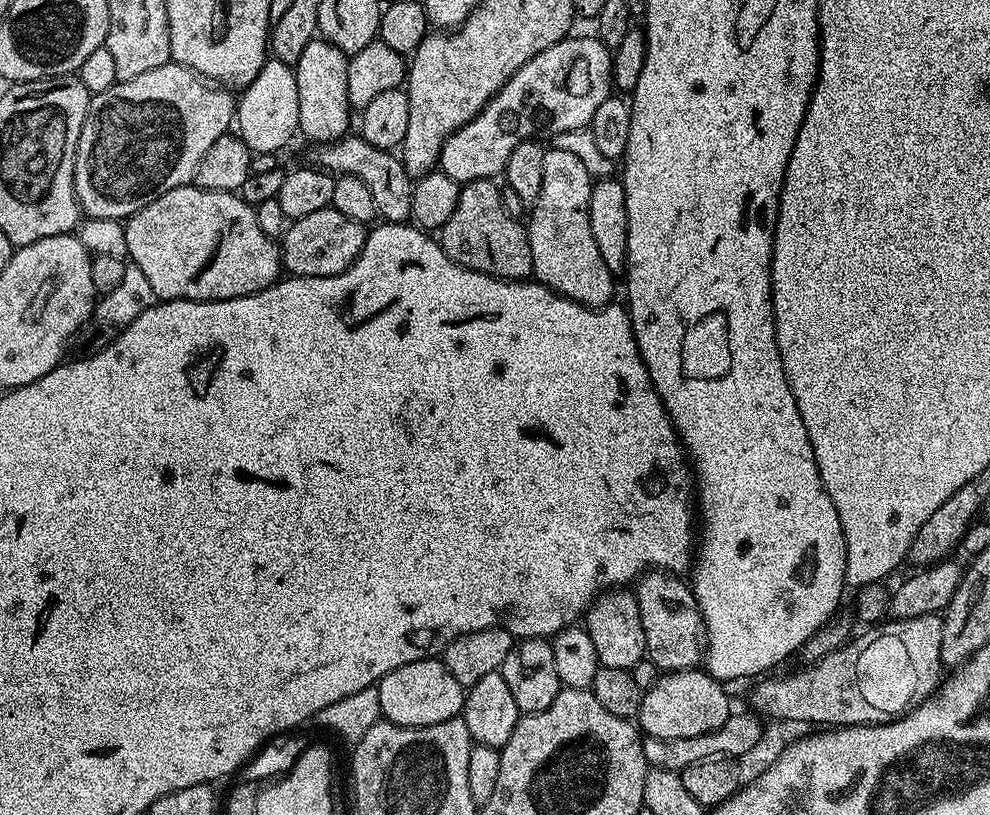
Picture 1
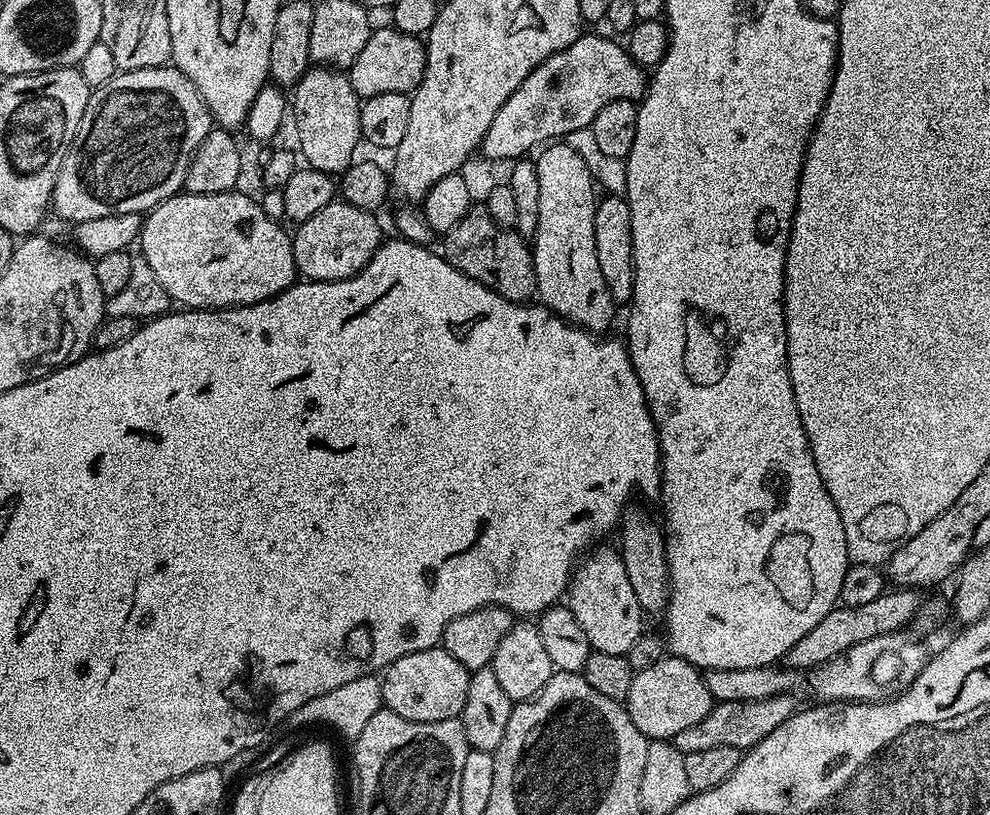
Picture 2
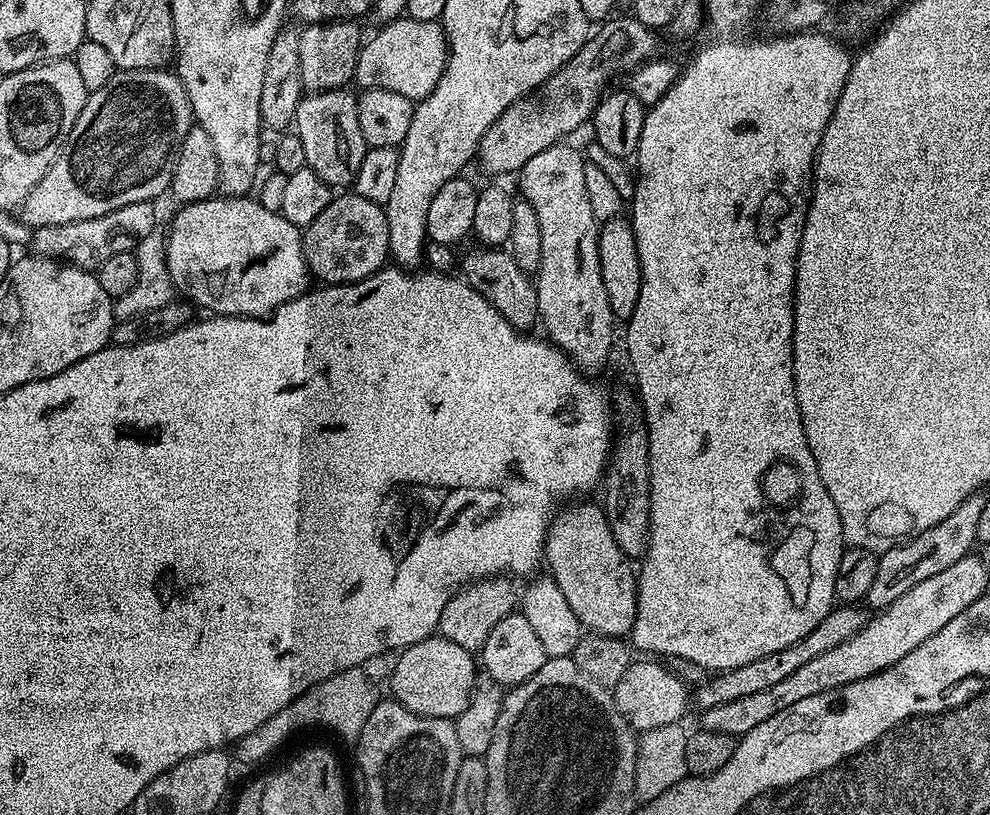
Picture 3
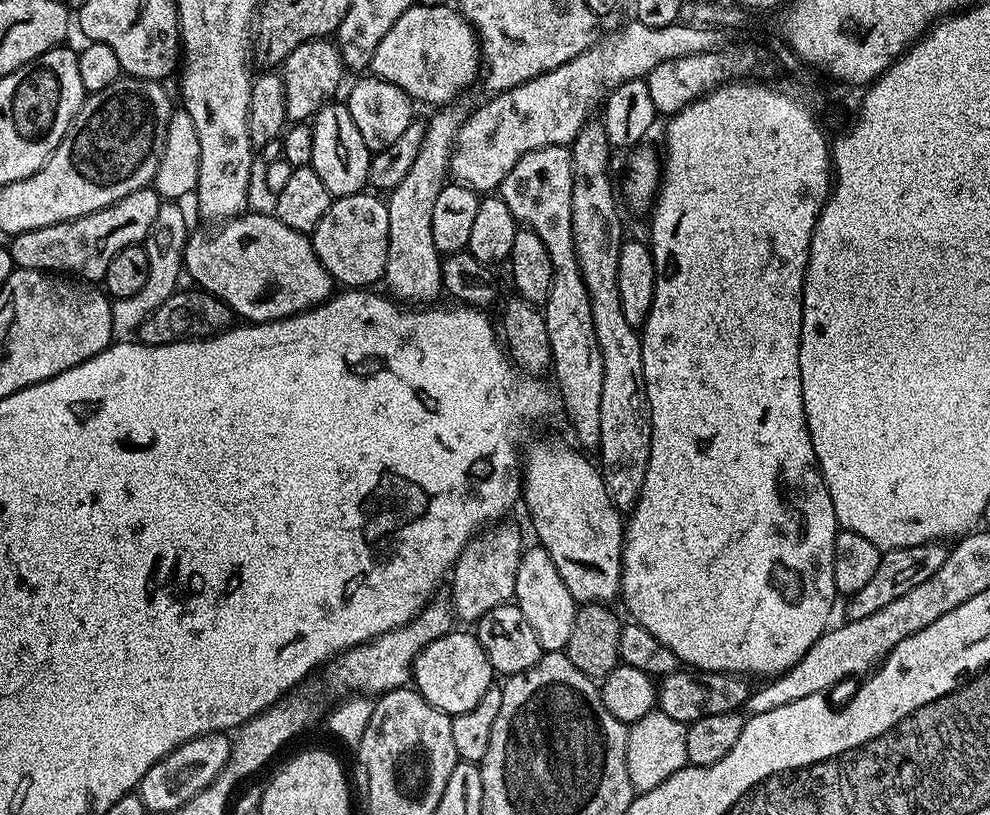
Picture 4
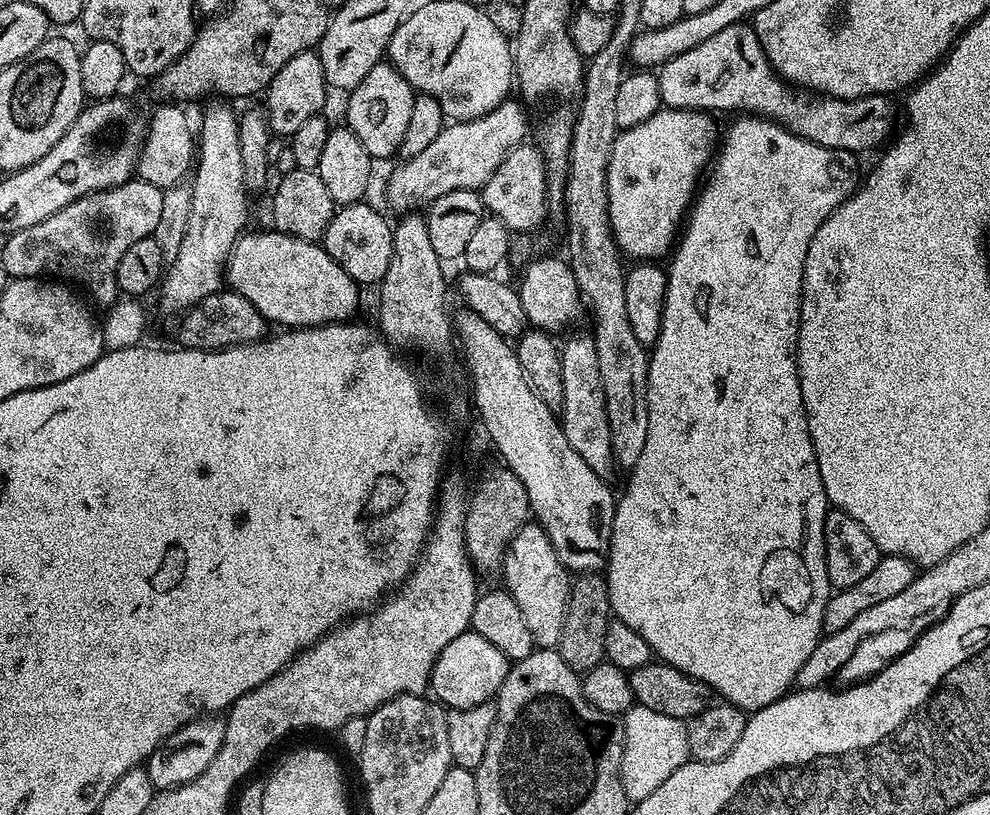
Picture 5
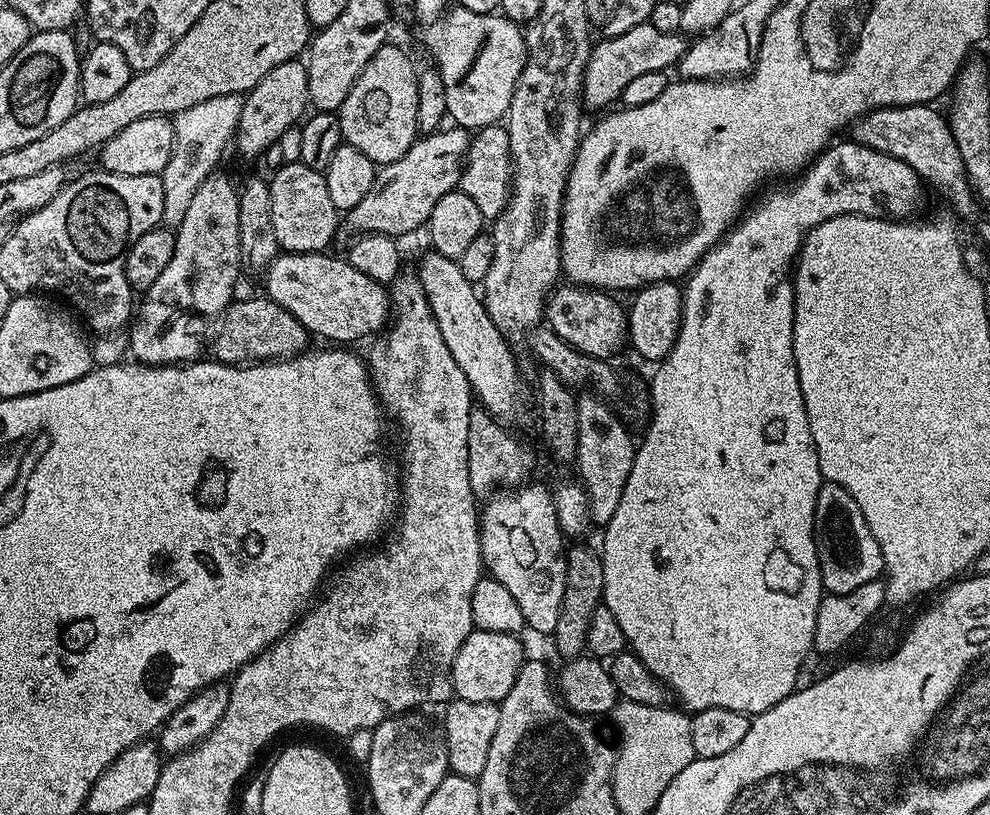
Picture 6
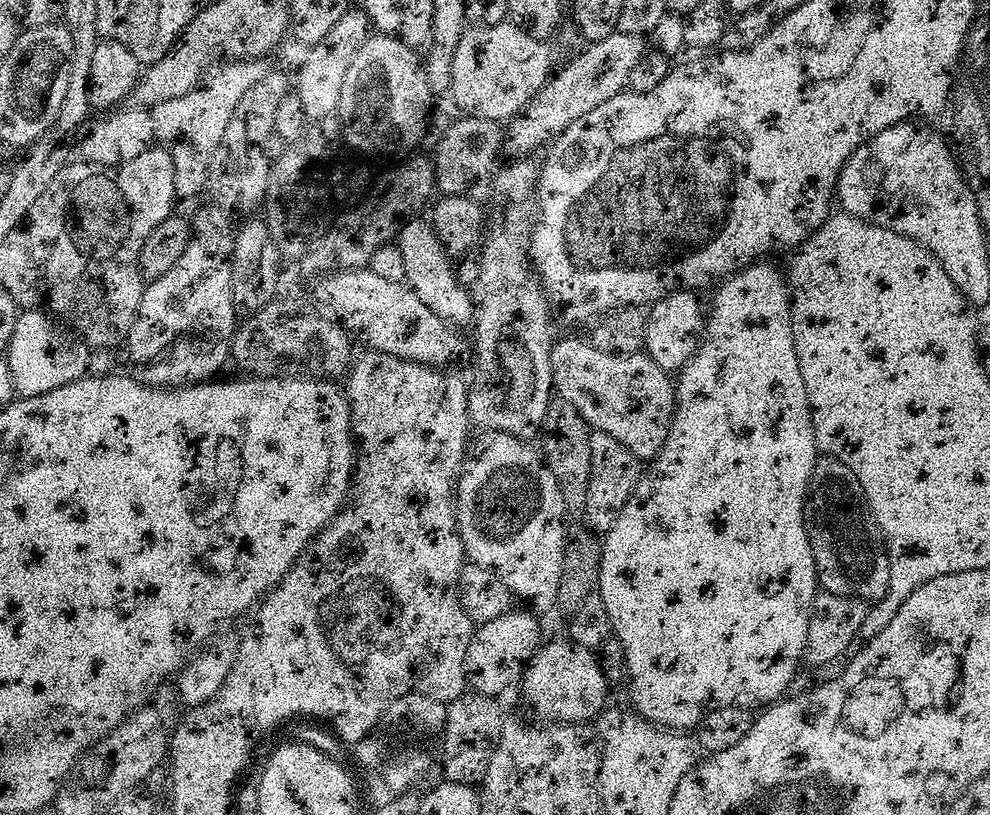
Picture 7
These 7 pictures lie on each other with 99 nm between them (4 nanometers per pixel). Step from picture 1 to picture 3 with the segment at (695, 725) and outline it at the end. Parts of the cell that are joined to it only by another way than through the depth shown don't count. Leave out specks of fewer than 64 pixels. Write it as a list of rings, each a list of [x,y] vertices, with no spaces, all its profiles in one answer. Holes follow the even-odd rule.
[[[640,658],[632,662],[611,689],[612,700],[622,718],[637,733],[643,734],[660,726],[680,724],[684,711],[690,706],[690,688],[672,673],[663,663],[652,658]]]

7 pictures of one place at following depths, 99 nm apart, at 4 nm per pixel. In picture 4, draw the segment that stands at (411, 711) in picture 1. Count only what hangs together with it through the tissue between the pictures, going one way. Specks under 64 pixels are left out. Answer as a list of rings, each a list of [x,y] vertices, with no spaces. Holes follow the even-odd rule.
[[[471,631],[447,632],[442,638],[427,644],[418,654],[412,664],[411,683],[420,696],[430,702],[447,716],[466,714],[466,710],[474,710],[486,694],[488,688],[493,687],[494,673],[490,666],[490,658],[486,658],[486,650],[478,642],[478,638]]]

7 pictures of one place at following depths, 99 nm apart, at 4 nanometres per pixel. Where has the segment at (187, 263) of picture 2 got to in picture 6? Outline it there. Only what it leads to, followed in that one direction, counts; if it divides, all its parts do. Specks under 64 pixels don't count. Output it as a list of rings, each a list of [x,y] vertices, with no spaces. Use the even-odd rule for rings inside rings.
[[[327,251],[323,252],[284,252],[277,255],[276,259],[266,269],[263,277],[266,295],[269,300],[274,301],[278,306],[290,310],[294,318],[313,337],[321,336],[324,342],[348,342],[344,340],[356,340],[359,336],[372,338],[377,335],[389,323],[390,320],[390,296],[385,285],[374,282],[374,278],[366,278],[362,270],[354,270],[347,259],[336,256],[328,256]]]

